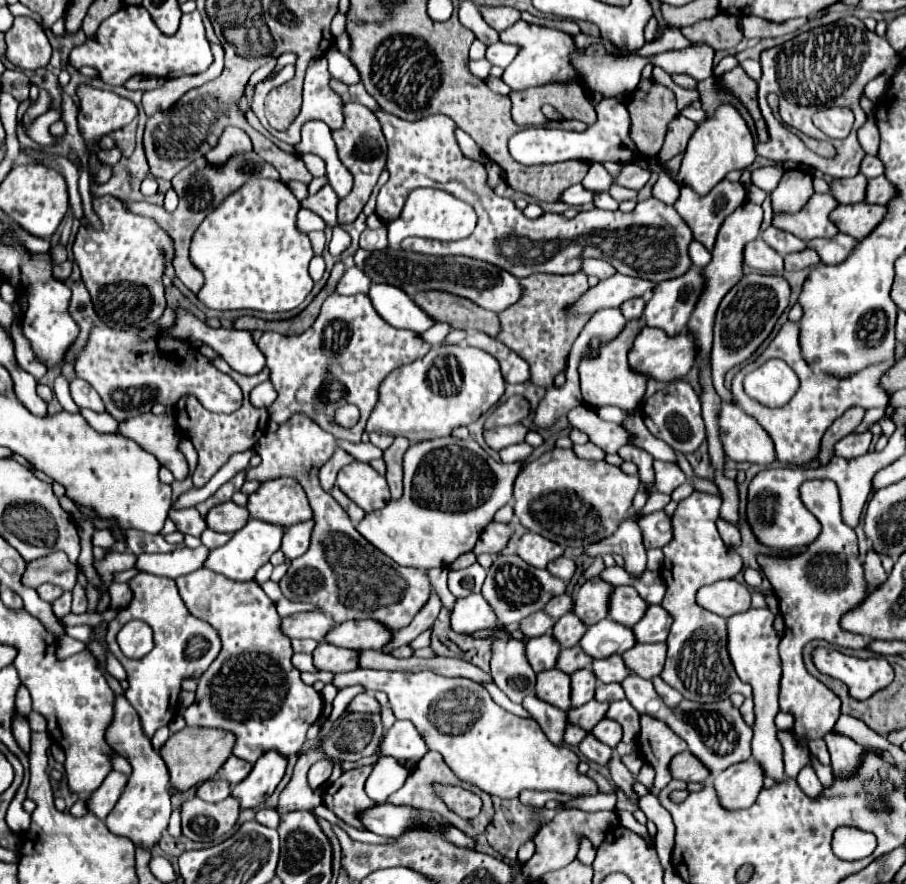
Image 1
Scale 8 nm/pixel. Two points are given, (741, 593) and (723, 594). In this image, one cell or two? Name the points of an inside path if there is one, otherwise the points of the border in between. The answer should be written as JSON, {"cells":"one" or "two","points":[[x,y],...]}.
{"cells":"one","points":[[735,601]]}

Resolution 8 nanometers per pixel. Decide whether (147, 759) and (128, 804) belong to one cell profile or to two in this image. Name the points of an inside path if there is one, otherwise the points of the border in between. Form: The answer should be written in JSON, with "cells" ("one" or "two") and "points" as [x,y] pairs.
{"cells":"one","points":[[145,800]]}

